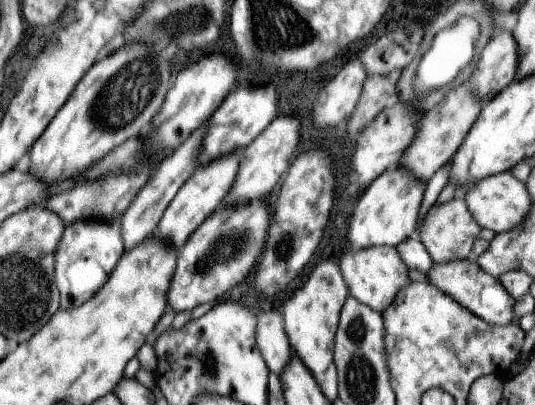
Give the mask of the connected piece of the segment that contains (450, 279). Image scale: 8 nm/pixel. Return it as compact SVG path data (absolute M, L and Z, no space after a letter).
M473 257L434 264L427 271L426 276L430 285L451 297L455 302L458 302L458 305L482 321L495 326L505 326L514 321L513 303L515 300L506 293L497 278L483 272L475 264Z

